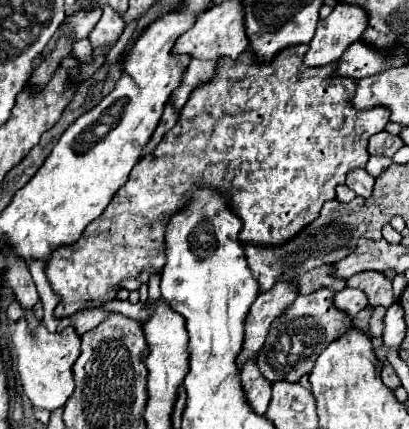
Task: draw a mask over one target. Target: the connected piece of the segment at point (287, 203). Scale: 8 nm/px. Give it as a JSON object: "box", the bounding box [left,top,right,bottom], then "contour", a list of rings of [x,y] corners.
{"box":[45,44,389,318],"contour":[[[295,44],[277,52],[271,62],[261,62],[249,50],[237,60],[229,60],[227,56],[217,60],[215,76],[191,92],[177,124],[165,134],[154,152],[145,154],[135,164],[127,184],[115,192],[105,212],[91,222],[91,236],[81,236],[75,244],[59,246],[51,252],[45,274],[53,290],[61,296],[55,308],[57,318],[71,316],[89,306],[101,306],[105,300],[115,298],[117,288],[127,280],[131,280],[133,290],[147,282],[151,272],[161,272],[165,266],[165,214],[169,220],[189,200],[191,188],[197,188],[199,182],[227,192],[233,212],[243,220],[243,242],[283,244],[303,224],[319,216],[323,204],[335,198],[335,186],[345,182],[345,174],[367,164],[369,138],[385,130],[389,110],[385,106],[357,110],[353,106],[357,80],[331,76],[337,70],[337,62],[319,68],[305,66],[305,52],[307,44]]]}

